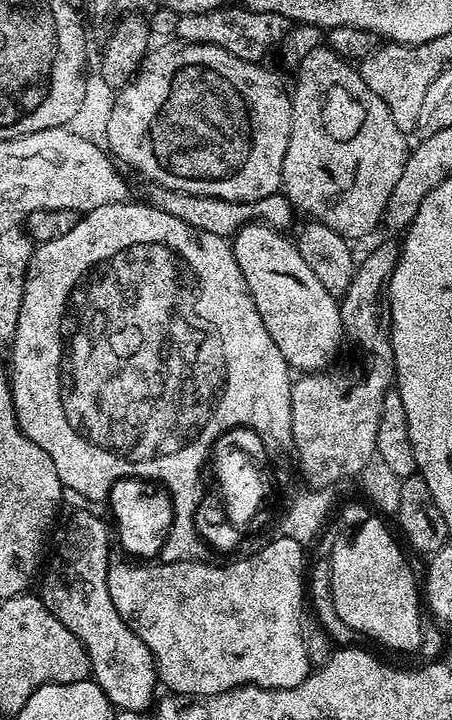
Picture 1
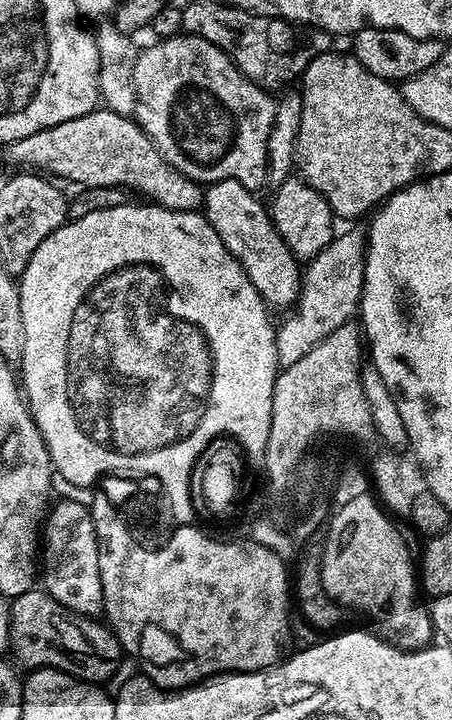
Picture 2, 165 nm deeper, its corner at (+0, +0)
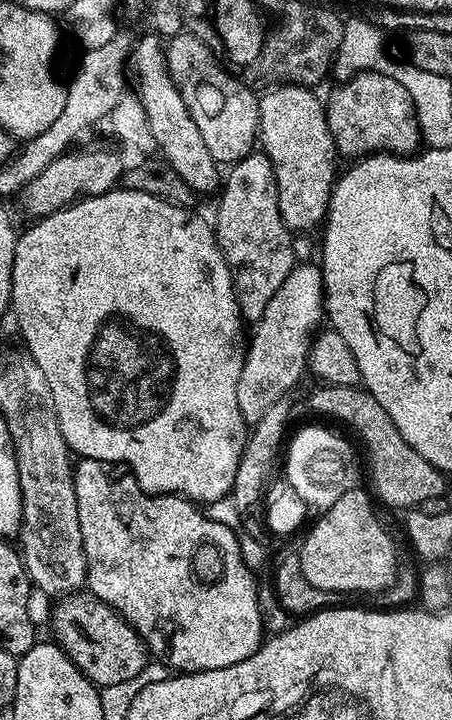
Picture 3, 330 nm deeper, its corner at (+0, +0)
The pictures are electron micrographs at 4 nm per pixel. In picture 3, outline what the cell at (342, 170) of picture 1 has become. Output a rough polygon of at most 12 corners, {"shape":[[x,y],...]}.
{"shape":[[359,72],[327,97],[341,157],[421,147],[414,102],[394,78]]}

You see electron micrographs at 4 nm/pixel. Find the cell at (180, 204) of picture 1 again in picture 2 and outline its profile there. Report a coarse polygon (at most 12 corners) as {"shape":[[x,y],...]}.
{"shape":[[105,106],[3,149],[20,170],[197,211],[201,185]]}

